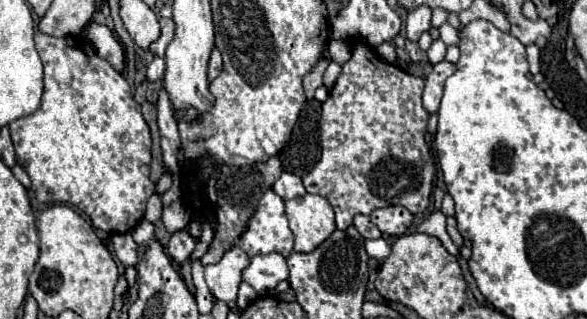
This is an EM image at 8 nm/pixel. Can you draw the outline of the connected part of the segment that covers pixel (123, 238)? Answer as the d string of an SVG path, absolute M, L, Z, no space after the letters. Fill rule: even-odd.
M123 233L123 235L113 235L111 237L111 245L115 251L115 257L127 267L127 265L137 265L137 243L133 241L131 233Z

